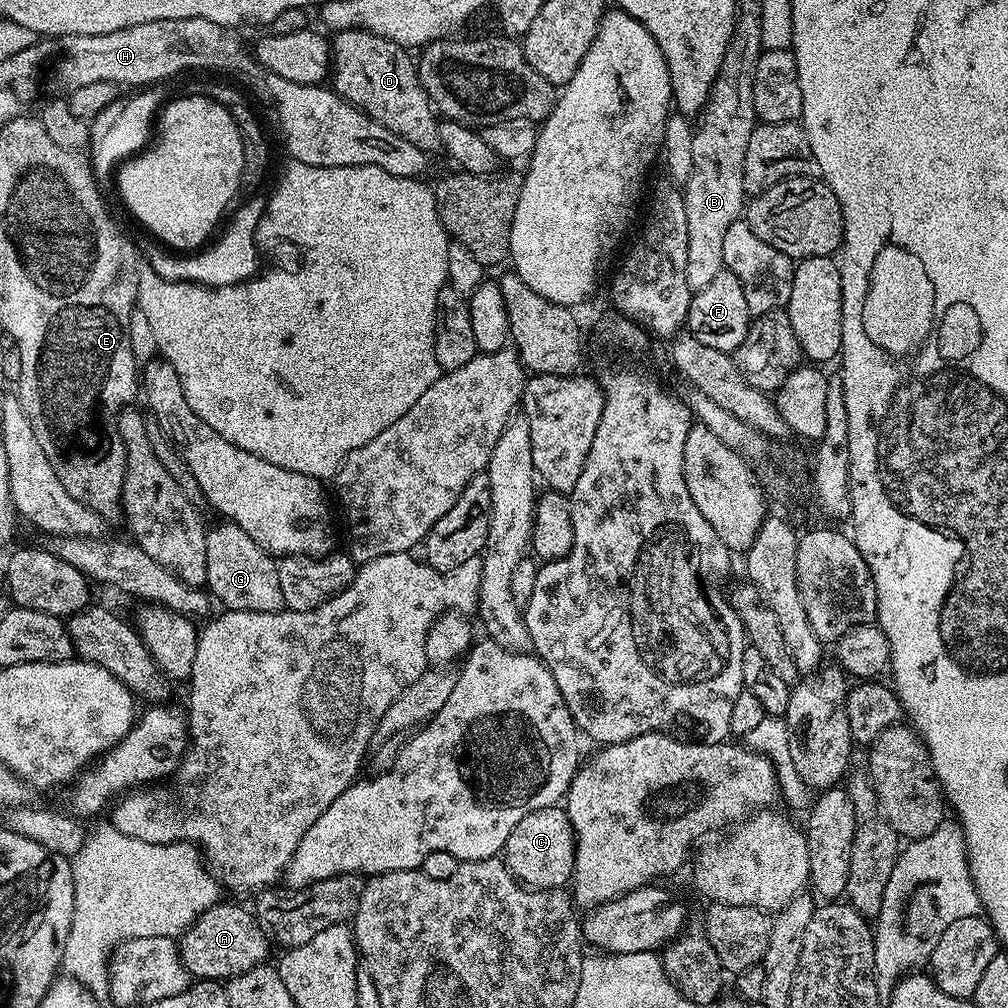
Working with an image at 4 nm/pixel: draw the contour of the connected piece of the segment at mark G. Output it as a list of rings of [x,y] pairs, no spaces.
[[[220,522],[217,528],[209,527],[206,538],[206,588],[225,605],[225,609],[234,612],[278,612],[284,608],[282,586],[278,584],[277,561],[272,553],[262,550],[246,530],[231,522]]]

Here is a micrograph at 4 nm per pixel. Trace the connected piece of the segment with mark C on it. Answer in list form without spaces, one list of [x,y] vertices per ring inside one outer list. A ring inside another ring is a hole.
[[[553,806],[534,810],[510,830],[510,838],[506,838],[502,853],[504,865],[512,871],[512,876],[521,884],[533,890],[560,890],[571,881],[572,866],[576,860],[576,840],[572,836],[572,823],[568,820],[568,813],[563,807]]]

